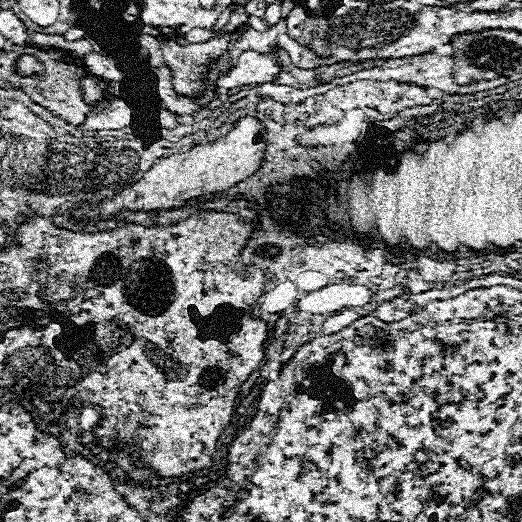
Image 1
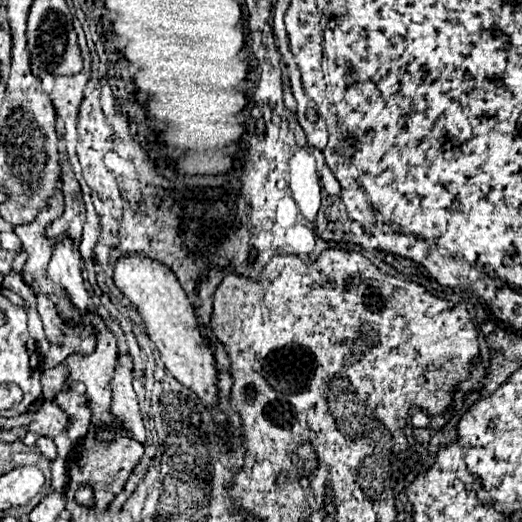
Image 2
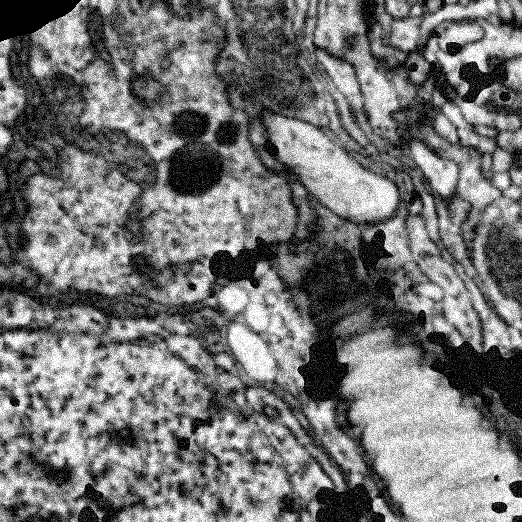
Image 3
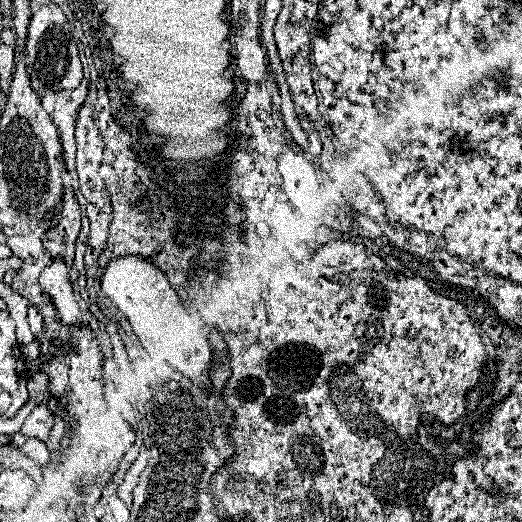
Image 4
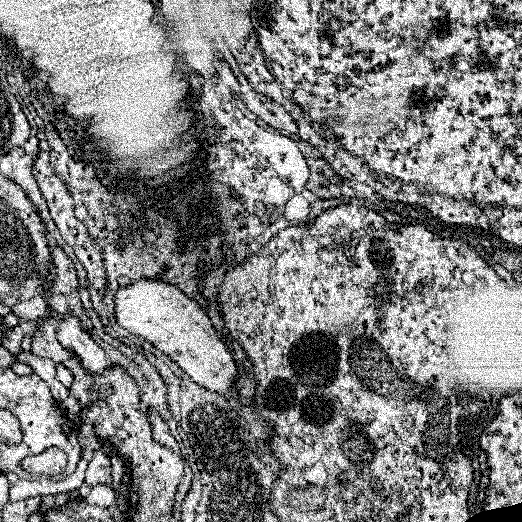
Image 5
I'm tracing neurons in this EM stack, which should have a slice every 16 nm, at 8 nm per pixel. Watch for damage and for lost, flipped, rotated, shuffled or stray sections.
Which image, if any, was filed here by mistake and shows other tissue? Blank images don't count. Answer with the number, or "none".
none

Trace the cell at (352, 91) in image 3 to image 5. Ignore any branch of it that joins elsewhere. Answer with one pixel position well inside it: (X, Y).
(161, 432)

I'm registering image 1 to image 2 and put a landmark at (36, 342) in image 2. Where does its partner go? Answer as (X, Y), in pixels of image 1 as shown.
(184, 35)

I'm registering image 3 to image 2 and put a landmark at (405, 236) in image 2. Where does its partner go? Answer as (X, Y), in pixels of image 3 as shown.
(131, 337)

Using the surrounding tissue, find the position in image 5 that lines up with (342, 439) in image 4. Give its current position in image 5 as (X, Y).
(384, 418)

